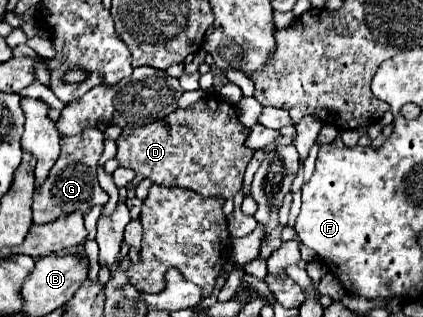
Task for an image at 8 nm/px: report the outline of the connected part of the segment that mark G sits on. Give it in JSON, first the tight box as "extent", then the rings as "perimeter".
{"extent":[32,128,108,224],"perimeter":[[[88,128],[78,136],[64,136],[60,140],[62,154],[52,166],[46,182],[38,186],[34,192],[34,204],[32,204],[34,224],[48,224],[48,222],[54,222],[58,216],[64,216],[70,212],[88,214],[92,206],[108,202],[108,194],[100,188],[96,180],[96,162],[102,154],[102,142],[104,142],[104,136],[98,128]]]}

